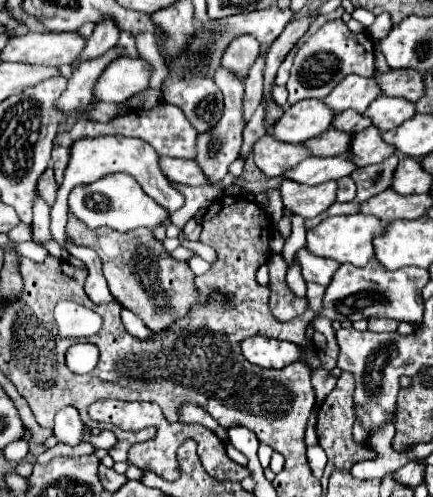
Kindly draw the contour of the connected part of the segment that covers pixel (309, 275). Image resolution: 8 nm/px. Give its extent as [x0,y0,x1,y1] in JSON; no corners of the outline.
[295,247,339,285]

